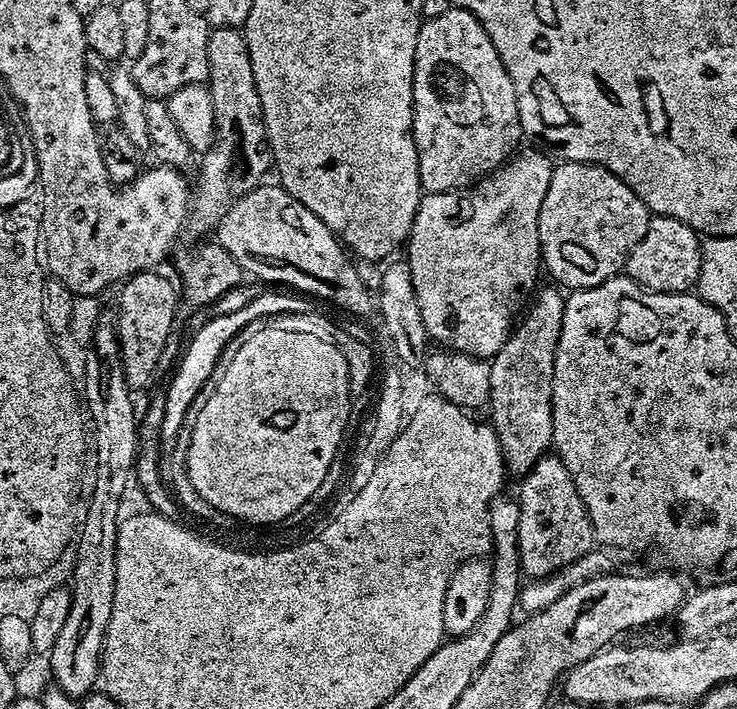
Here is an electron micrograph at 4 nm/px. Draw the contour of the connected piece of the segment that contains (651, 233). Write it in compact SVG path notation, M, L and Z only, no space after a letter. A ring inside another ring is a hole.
M656 216L646 230L646 238L634 246L628 259L626 276L650 292L660 292L664 296L688 294L700 283L703 253L701 237L690 226L674 218Z

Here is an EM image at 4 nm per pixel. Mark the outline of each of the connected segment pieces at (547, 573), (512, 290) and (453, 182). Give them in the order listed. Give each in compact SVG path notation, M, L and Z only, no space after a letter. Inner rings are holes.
M549 454L541 459L522 484L524 488L518 496L521 571L532 580L548 579L583 561L584 556L596 546L596 534L577 486L557 455Z
M419 208L416 212L416 221L412 227L411 237L406 245L406 259L412 272L410 279L414 282L414 290L417 291L418 304L421 306L422 318L425 319L426 330L437 345L455 353L475 357L480 361L491 361L499 356L502 346L514 331L512 319L520 308L520 299L524 292L532 287L537 287L536 279L542 276L542 253L540 251L540 212L424 212Z
M454 6L442 14L442 18L429 20L421 27L412 93L412 134L416 138L416 149L420 155L420 186L425 193L459 193L471 189L468 188L471 184L479 185L513 159L512 151L519 146L522 137L514 82L498 50L492 47L490 34L472 12Z

